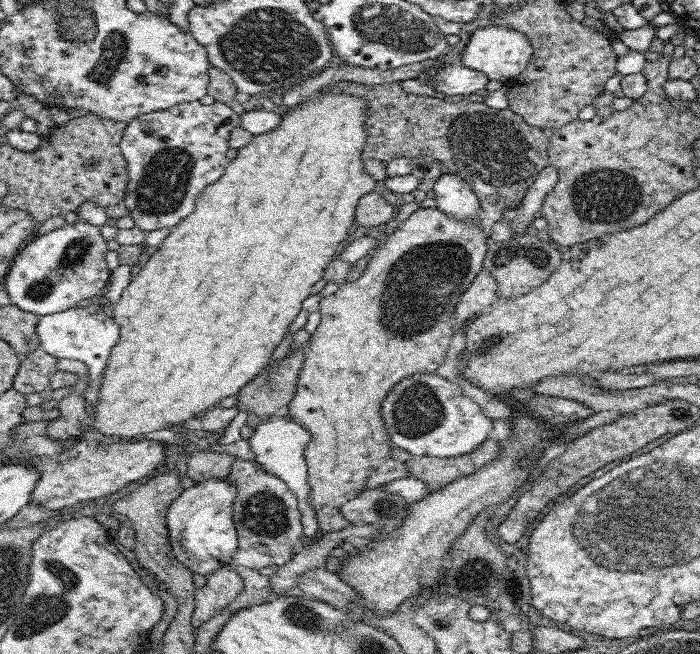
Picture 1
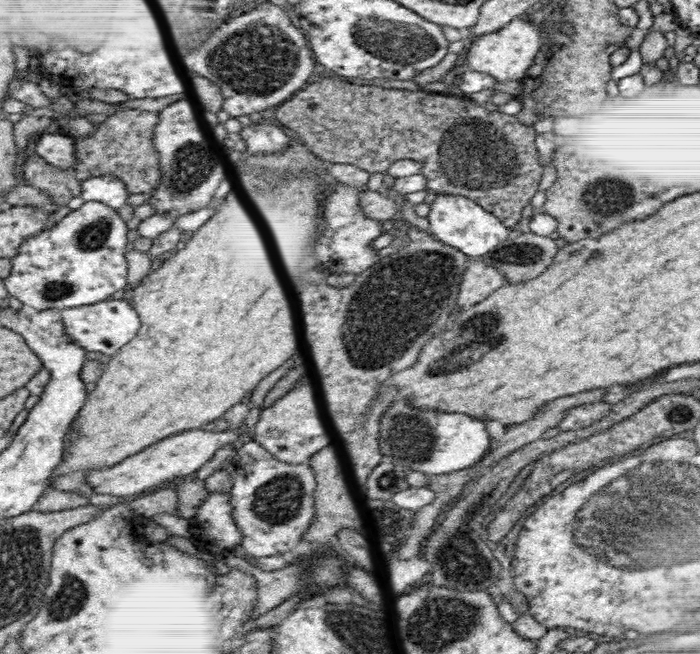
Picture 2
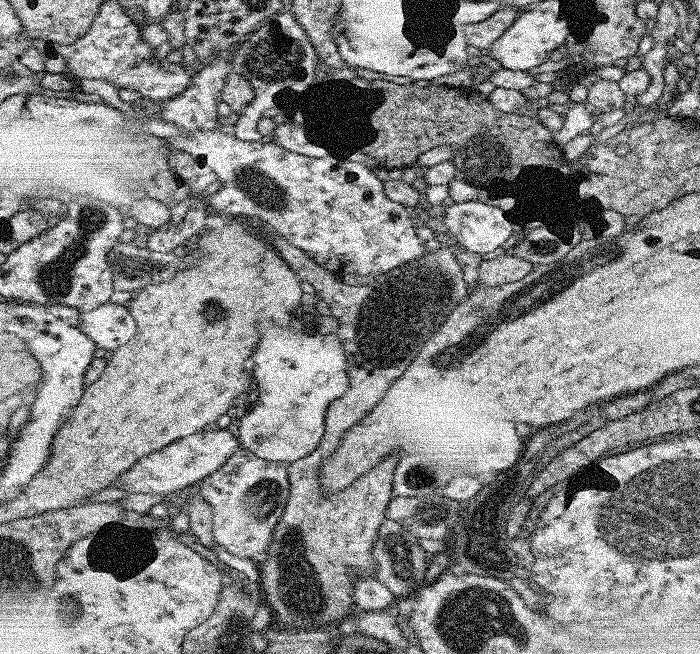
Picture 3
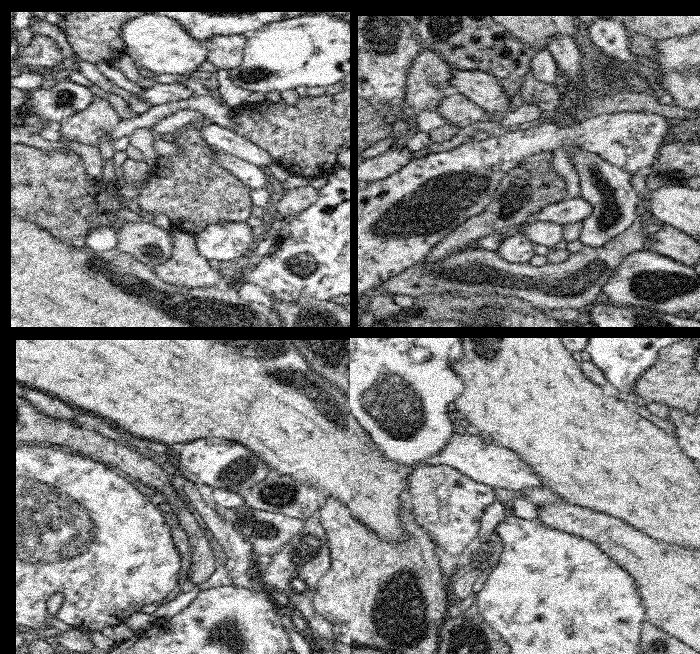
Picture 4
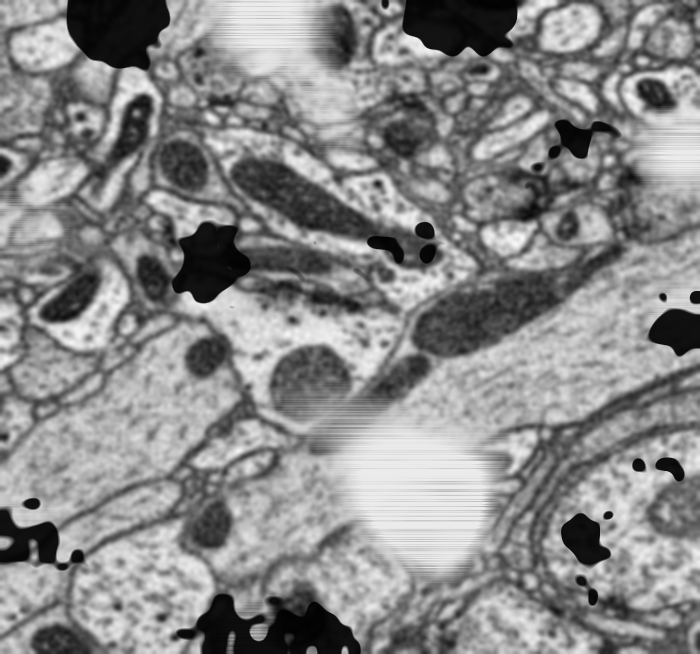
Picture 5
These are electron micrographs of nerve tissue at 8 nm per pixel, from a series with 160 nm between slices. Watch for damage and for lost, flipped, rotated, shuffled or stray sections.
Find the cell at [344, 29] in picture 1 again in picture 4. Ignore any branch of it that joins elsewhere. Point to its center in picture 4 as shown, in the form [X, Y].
[314, 49]

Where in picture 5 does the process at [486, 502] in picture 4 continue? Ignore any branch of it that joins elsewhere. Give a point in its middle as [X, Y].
[259, 464]

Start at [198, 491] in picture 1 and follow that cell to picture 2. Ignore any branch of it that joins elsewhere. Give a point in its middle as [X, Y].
[214, 528]

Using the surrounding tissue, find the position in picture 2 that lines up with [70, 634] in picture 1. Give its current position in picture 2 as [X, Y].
[76, 631]

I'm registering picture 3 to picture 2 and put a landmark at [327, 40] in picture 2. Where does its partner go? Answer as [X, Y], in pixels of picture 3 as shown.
[340, 35]

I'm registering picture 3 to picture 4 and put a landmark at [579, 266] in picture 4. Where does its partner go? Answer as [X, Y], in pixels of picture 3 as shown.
[127, 250]

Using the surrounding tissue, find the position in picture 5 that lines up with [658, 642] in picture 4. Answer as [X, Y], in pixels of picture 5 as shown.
[40, 632]

